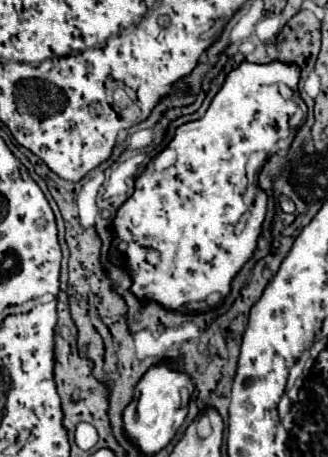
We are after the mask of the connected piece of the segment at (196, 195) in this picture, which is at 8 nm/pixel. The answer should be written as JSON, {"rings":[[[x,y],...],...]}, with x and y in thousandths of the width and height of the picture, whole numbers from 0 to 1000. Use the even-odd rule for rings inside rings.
{"rings":[[[851,133],[814,138],[814,142],[735,138],[716,155],[704,155],[704,160],[692,164],[692,173],[686,173],[674,199],[668,199],[668,204],[655,208],[655,217],[643,221],[643,230],[637,230],[631,247],[619,252],[619,260],[582,265],[582,269],[570,269],[570,274],[558,274],[558,278],[540,282],[540,295],[527,300],[521,313],[527,313],[527,326],[546,335],[546,352],[540,352],[527,365],[515,365],[509,374],[497,374],[497,379],[479,379],[479,374],[466,374],[466,365],[448,365],[448,370],[418,387],[418,396],[412,396],[412,422],[363,453],[363,462],[357,462],[357,470],[351,470],[345,488],[338,488],[338,497],[345,497],[345,505],[351,505],[351,523],[357,523],[351,540],[357,540],[363,558],[381,562],[387,580],[412,593],[412,597],[399,597],[399,602],[405,602],[405,628],[399,628],[399,637],[405,637],[430,659],[479,659],[479,663],[491,663],[491,667],[509,672],[509,676],[582,681],[595,663],[619,663],[619,659],[625,659],[637,646],[649,646],[649,641],[668,641],[668,646],[680,646],[680,650],[698,641],[698,632],[704,632],[704,611],[723,602],[723,593],[747,580],[747,571],[771,558],[771,549],[777,549],[777,540],[784,540],[784,519],[790,519],[790,510],[796,510],[796,488],[802,488],[808,462],[814,462],[814,435],[777,435],[765,449],[747,449],[747,440],[741,440],[741,422],[747,422],[747,414],[753,414],[747,361],[753,361],[759,339],[765,339],[771,330],[784,330],[784,326],[869,326],[869,322],[881,317],[881,256],[912,239],[912,217],[905,217],[905,208],[893,208],[893,212],[881,212],[881,217],[863,217],[863,212],[851,208],[851,182],[857,182],[857,186],[875,186],[881,195],[899,199],[899,195],[905,195],[905,177],[912,177],[912,147],[905,147],[905,142],[869,142],[869,138],[851,138]],[[448,545],[473,545],[473,549],[491,554],[491,575],[485,575],[485,580],[460,580],[460,575],[448,571]]]}

